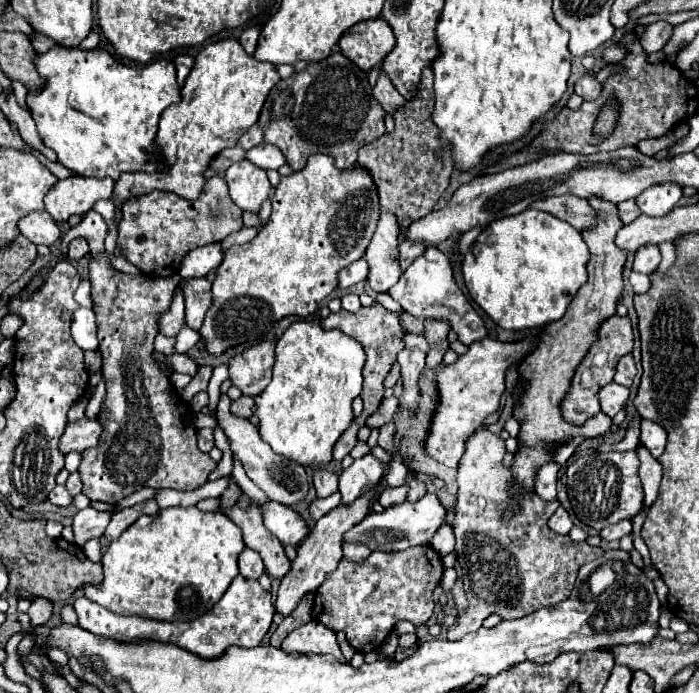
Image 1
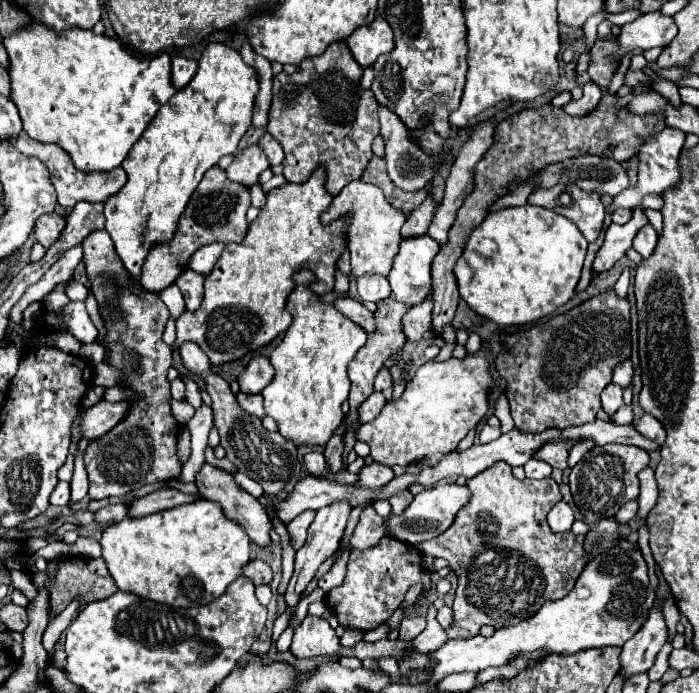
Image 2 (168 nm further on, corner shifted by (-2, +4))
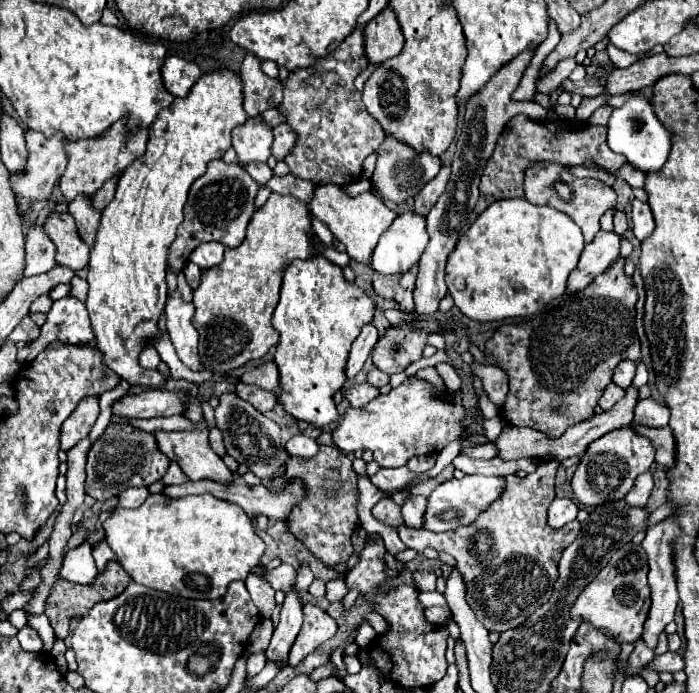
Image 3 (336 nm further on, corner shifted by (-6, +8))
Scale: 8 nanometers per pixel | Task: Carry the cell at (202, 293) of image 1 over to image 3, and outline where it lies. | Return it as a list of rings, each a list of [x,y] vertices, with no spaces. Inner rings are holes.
[[[188,262],[188,264],[186,264],[186,268],[184,268],[184,274],[186,274],[186,282],[190,284],[190,288],[192,288],[192,290],[200,286],[200,276],[202,276],[202,270],[200,270],[196,264]]]

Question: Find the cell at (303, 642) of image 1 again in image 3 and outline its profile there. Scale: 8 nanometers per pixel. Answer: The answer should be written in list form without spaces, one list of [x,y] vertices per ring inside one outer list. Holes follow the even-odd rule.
[[[304,604],[304,624],[302,624],[302,630],[300,630],[296,642],[290,648],[288,664],[298,666],[320,644],[334,638],[336,632],[338,632],[338,624],[334,618],[330,618],[320,606]]]

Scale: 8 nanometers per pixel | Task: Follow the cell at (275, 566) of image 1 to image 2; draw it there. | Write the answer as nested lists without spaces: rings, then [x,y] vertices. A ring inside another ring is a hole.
[[[204,462],[204,466],[200,468],[200,472],[196,474],[194,484],[196,484],[198,492],[202,494],[202,498],[218,502],[228,518],[232,518],[232,520],[236,520],[238,524],[242,524],[252,542],[256,542],[258,546],[266,546],[266,544],[270,542],[270,528],[272,528],[272,524],[270,524],[270,520],[268,520],[264,508],[258,504],[258,500],[256,500],[254,496],[250,496],[246,490],[242,490],[242,488],[236,484],[236,480],[234,480],[232,474],[228,474],[228,472],[224,472],[222,468],[216,468],[216,466]]]

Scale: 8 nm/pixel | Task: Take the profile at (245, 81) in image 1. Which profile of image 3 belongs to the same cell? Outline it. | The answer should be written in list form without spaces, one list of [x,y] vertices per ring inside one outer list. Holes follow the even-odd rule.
[[[228,68],[208,72],[198,78],[188,96],[174,98],[174,102],[164,108],[150,126],[148,150],[124,176],[120,176],[114,200],[101,212],[100,230],[96,236],[96,244],[90,250],[90,272],[88,272],[88,300],[86,308],[90,312],[94,336],[98,342],[98,350],[104,352],[104,364],[112,368],[120,378],[128,380],[132,386],[162,386],[164,378],[158,370],[144,370],[138,364],[138,354],[148,340],[158,338],[158,318],[166,306],[166,256],[168,246],[176,238],[176,230],[184,220],[182,208],[188,198],[188,190],[194,180],[198,180],[206,172],[206,164],[210,160],[222,158],[224,152],[232,146],[230,134],[236,126],[242,126],[248,116],[244,112],[244,82],[238,72]]]

